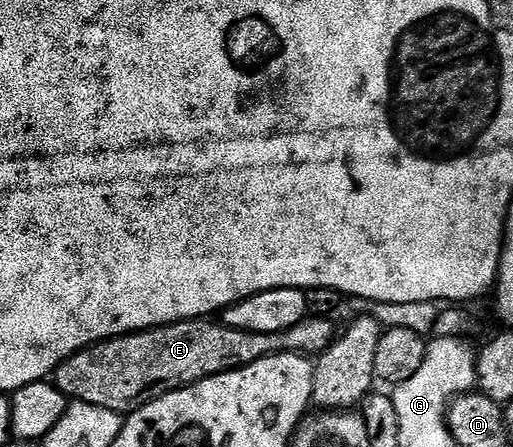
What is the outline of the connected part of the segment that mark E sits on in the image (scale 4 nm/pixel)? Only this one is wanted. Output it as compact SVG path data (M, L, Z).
M314 315L304 317L301 323L280 333L241 331L224 325L219 319L178 321L88 345L56 367L53 383L71 401L130 415L174 389L184 389L198 381L243 369L275 353L318 355L330 347L336 336L333 322Z

